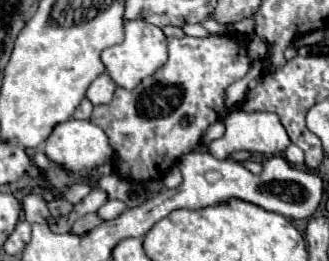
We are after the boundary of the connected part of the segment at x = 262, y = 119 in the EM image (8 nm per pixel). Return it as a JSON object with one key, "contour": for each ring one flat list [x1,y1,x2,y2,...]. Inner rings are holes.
{"contour":[[233,109,225,117,225,135,217,141,213,141,207,149,215,159,227,159,229,153,233,151,251,151,251,153,261,153,261,155,283,155,285,149,291,145,291,139,287,137,287,131,283,129,283,123,279,121,277,113,247,113,243,109]]}

